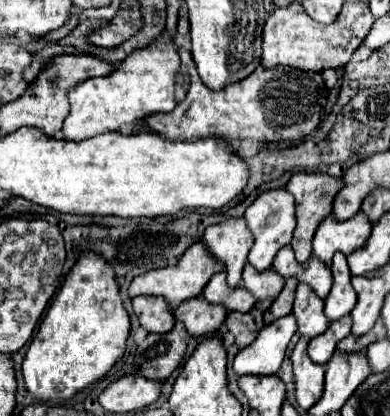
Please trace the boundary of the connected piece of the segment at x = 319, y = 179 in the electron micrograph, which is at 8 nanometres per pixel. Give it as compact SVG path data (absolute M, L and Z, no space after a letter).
M314 171L314 173L294 173L286 185L286 189L294 195L296 199L296 219L298 225L294 229L294 239L292 239L292 249L296 253L296 261L304 263L312 255L312 237L316 233L316 227L324 217L332 213L332 201L336 193L344 187L344 181L340 177L330 177L326 173Z

